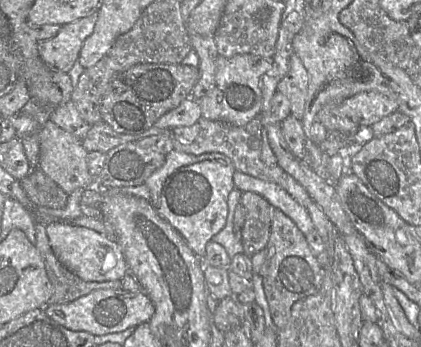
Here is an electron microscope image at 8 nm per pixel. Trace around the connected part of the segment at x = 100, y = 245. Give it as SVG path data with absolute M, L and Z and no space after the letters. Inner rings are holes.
M61 222L48 224L46 234L56 258L83 281L121 280L128 273L121 246L116 239L109 239L105 235L85 227Z

